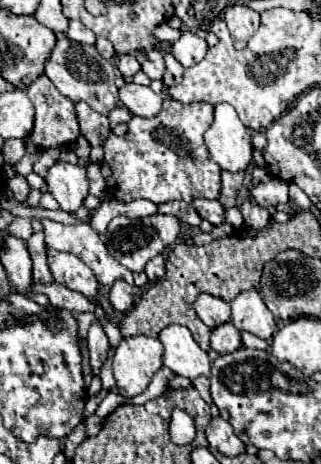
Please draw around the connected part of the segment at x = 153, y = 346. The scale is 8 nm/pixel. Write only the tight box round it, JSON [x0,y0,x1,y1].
[112,335,164,397]

